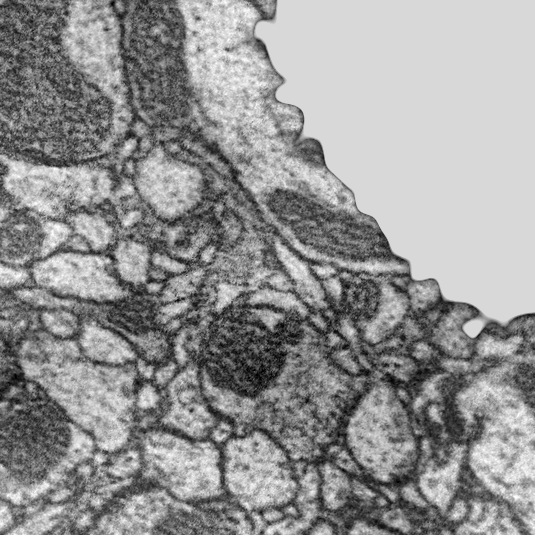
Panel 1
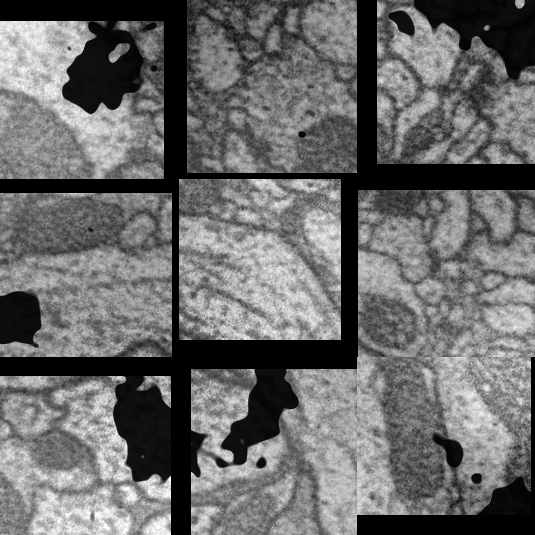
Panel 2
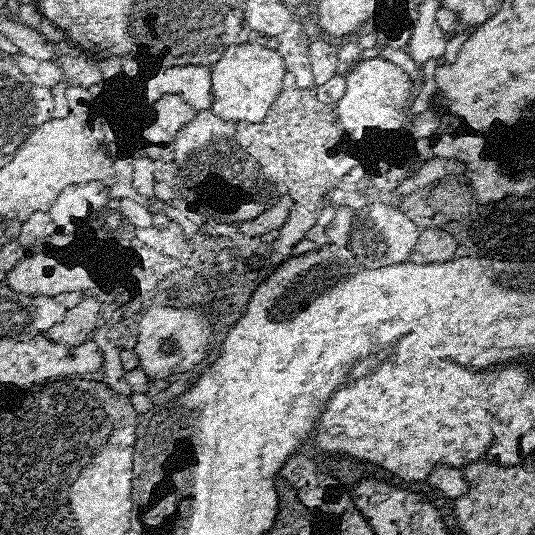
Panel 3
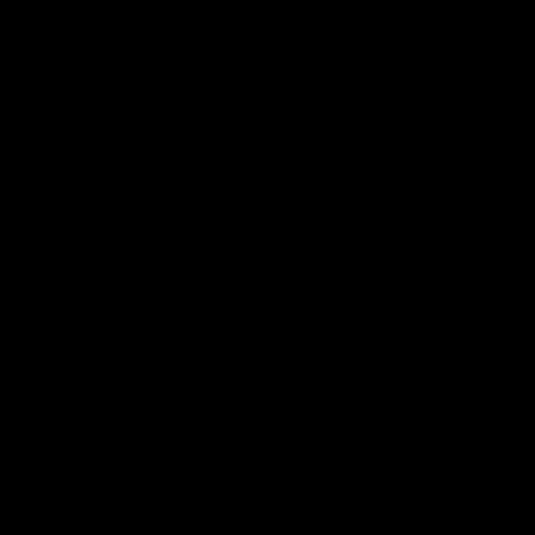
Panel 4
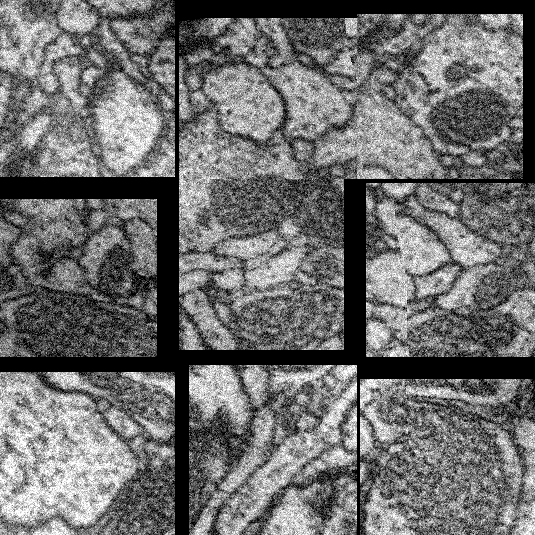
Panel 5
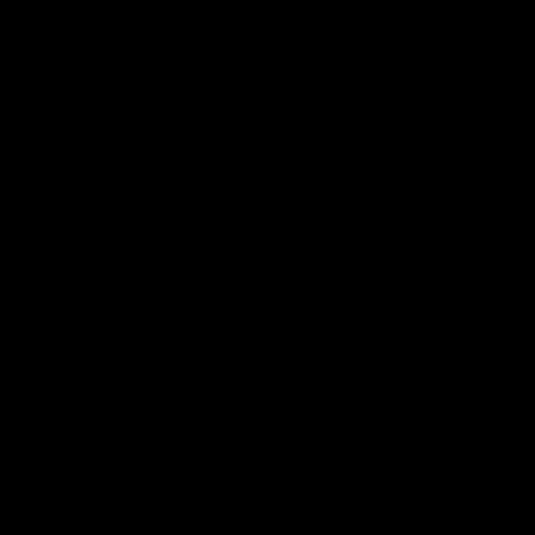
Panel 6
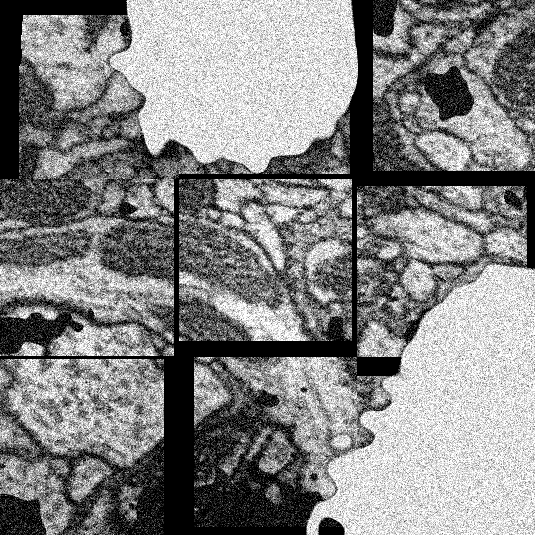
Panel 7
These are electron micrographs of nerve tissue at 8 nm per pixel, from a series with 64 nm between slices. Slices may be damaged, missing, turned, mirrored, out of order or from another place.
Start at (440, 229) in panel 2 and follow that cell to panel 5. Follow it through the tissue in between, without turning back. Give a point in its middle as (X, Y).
(377, 337)

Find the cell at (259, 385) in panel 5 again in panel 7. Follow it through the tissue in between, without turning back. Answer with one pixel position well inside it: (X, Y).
(269, 235)

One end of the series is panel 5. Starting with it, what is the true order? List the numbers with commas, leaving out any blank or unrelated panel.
5, 7, 1, 3, 2

